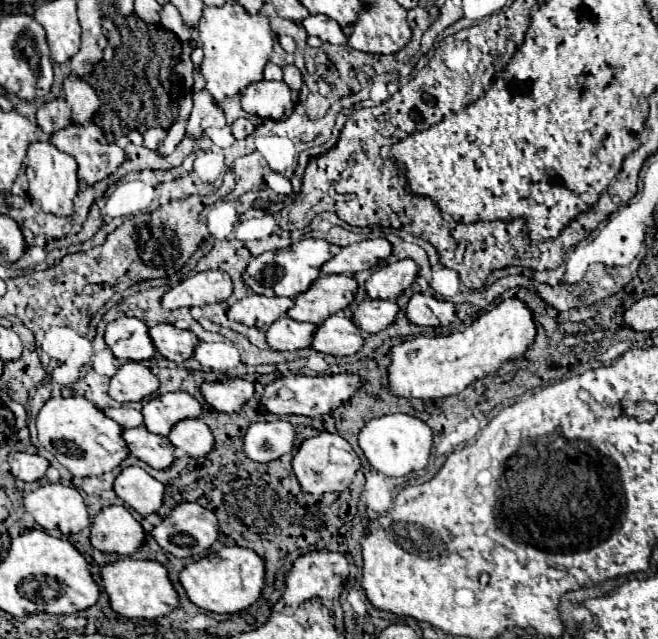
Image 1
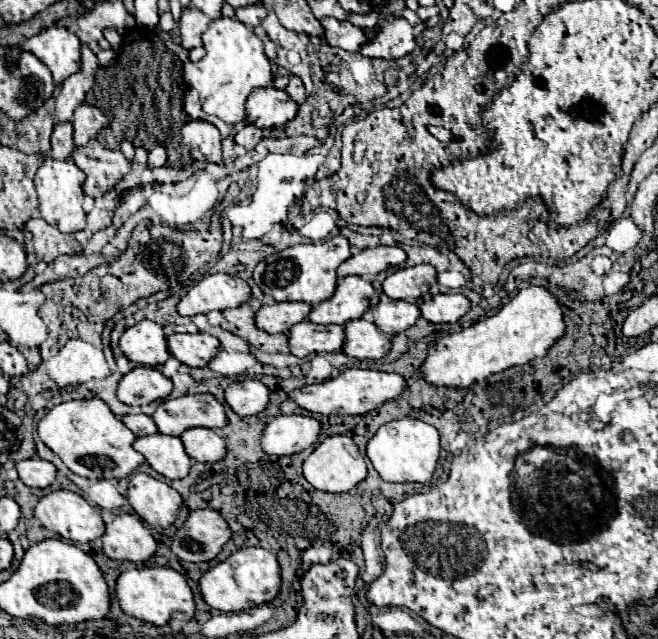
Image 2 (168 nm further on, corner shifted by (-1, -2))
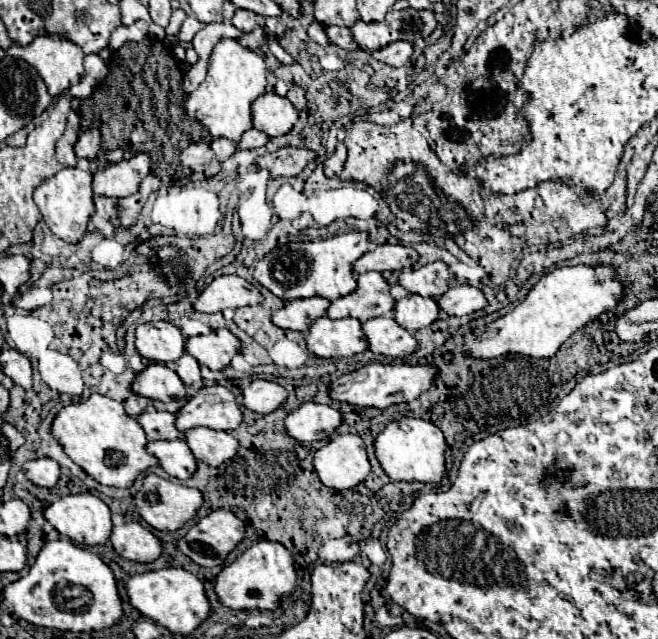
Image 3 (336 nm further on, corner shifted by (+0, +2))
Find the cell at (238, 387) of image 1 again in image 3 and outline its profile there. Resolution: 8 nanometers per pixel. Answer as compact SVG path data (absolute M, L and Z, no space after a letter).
M253 380L249 386L243 388L243 394L241 394L243 406L257 414L273 412L285 402L285 398L287 398L287 390L267 380Z

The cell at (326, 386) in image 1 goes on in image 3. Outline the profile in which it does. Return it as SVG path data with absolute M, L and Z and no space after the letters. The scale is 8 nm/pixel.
M373 362L349 374L343 374L333 384L329 384L329 398L335 402L347 402L361 408L387 408L399 402L411 402L421 392L425 392L435 378L433 366L411 366L411 364L381 364Z

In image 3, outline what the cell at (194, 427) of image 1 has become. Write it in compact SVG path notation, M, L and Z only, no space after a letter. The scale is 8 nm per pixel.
M193 428L185 432L185 442L193 456L207 466L221 466L223 462L231 460L237 452L239 442L221 430L211 428Z

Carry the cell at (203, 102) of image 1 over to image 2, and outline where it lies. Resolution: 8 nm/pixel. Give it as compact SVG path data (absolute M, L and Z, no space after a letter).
M192 120L182 126L182 144L188 148L192 160L222 164L220 132L214 124L206 120Z

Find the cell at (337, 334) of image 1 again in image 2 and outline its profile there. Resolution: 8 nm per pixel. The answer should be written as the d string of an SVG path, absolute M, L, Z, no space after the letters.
M360 318L352 320L344 326L346 330L346 344L344 344L344 354L352 358L372 358L378 360L386 356L392 348L390 336L382 334L378 326L370 318Z

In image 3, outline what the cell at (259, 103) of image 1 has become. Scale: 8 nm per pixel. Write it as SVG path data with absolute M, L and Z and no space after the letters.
M267 92L259 96L251 104L253 126L267 136L283 136L287 134L299 118L299 112L291 102L275 92Z

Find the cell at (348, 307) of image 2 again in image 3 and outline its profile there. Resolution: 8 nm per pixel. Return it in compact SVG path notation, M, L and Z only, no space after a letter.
M365 272L357 276L357 288L331 302L329 318L357 318L359 322L387 316L393 312L395 300L389 296L389 284L379 272Z

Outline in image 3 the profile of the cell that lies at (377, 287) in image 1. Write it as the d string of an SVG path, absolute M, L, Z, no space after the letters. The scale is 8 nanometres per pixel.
M431 262L421 268L409 268L399 272L399 284L411 294L437 298L445 294L449 286L453 286L453 278L445 262Z

